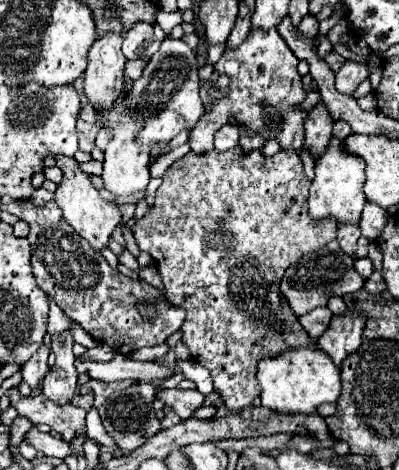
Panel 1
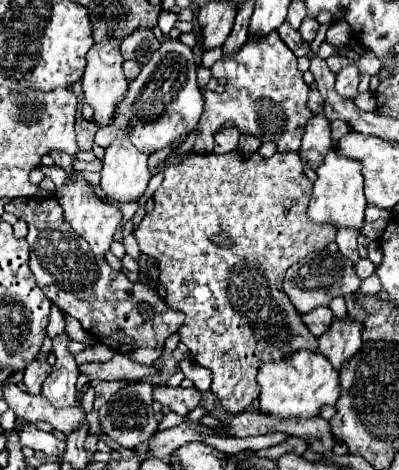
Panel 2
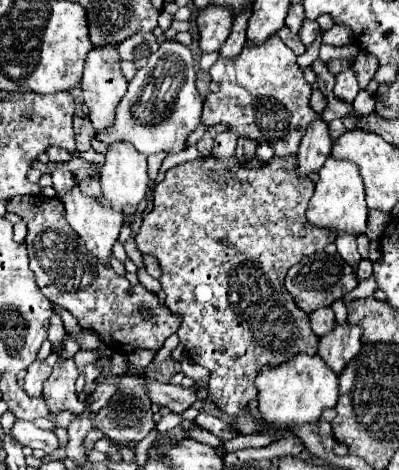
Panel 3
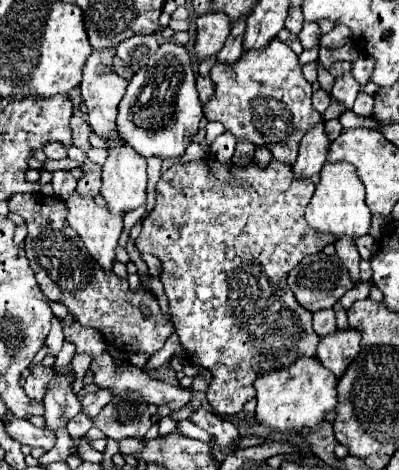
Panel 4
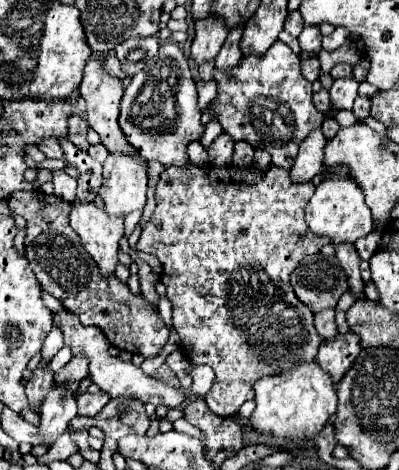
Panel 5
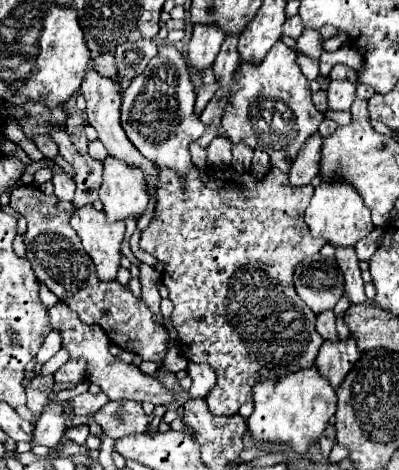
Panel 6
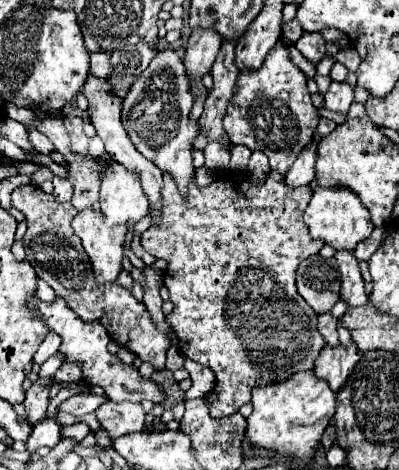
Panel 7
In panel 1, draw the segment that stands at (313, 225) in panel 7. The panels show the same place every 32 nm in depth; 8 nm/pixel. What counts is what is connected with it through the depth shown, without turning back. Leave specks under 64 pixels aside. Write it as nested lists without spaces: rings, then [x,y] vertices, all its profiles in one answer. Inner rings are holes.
[[[332,138],[328,152],[320,156],[320,160],[314,166],[316,178],[310,186],[310,198],[308,198],[308,214],[312,220],[324,220],[324,218],[334,218],[338,224],[360,224],[362,208],[366,204],[366,196],[362,192],[364,186],[364,160],[346,154],[342,148],[342,140]]]

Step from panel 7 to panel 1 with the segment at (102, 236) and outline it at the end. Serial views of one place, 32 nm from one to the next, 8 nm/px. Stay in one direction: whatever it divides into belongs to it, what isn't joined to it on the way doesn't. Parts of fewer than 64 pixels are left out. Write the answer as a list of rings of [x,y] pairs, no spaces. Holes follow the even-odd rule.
[[[54,156],[56,158],[56,166],[64,172],[64,180],[58,186],[54,200],[56,204],[62,208],[64,212],[64,220],[82,236],[90,242],[90,246],[94,248],[94,252],[102,252],[104,248],[108,248],[108,242],[112,238],[112,232],[116,230],[116,226],[122,220],[122,214],[118,210],[118,206],[114,202],[108,202],[104,198],[100,198],[98,190],[90,184],[88,176],[78,168],[78,162],[72,156]]]

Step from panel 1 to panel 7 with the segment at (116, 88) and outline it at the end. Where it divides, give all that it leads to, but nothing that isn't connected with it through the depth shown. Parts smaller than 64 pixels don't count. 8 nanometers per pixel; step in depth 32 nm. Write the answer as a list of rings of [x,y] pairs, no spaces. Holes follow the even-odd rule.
[[[92,74],[88,76],[84,88],[82,88],[82,94],[88,98],[88,104],[90,104],[90,120],[98,132],[98,136],[104,140],[106,144],[106,152],[116,160],[120,162],[128,172],[134,172],[140,176],[140,184],[142,184],[142,190],[144,194],[148,196],[148,202],[150,202],[150,214],[152,214],[152,224],[160,224],[162,222],[162,172],[148,160],[144,158],[136,146],[132,144],[132,140],[128,138],[124,126],[122,126],[122,120],[120,120],[120,102],[116,102],[116,96],[110,94],[110,84],[106,80],[100,80],[100,78],[94,78]]]

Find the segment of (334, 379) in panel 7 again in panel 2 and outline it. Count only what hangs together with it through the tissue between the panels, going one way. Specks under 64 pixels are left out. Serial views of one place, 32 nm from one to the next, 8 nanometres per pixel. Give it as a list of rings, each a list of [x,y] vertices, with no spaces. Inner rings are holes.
[[[348,318],[334,320],[328,334],[318,338],[320,342],[318,352],[328,358],[328,362],[336,372],[340,372],[342,364],[360,350],[362,346],[360,336],[362,336],[362,326],[358,322]]]

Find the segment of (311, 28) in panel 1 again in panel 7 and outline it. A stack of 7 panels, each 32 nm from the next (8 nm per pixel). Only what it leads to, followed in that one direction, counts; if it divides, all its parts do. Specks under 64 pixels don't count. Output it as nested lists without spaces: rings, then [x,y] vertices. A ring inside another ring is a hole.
[[[304,34],[296,42],[296,48],[302,52],[302,56],[308,62],[318,64],[324,58],[324,54],[326,54],[326,40],[322,36],[316,36],[316,34]]]

